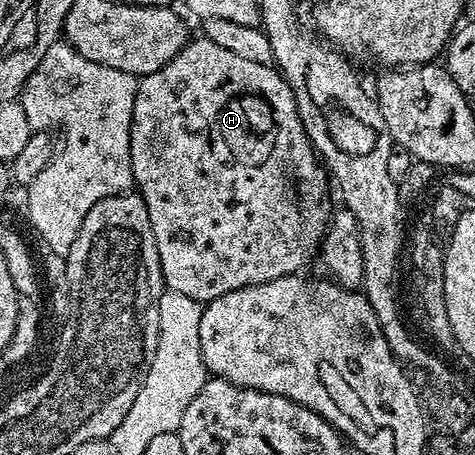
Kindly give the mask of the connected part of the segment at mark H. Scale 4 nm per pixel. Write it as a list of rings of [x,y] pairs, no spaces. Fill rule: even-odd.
[[[207,38],[199,39],[189,39],[177,56],[166,62],[160,70],[155,70],[149,76],[139,77],[130,126],[130,166],[135,191],[144,199],[146,210],[150,214],[150,230],[154,230],[154,242],[158,242],[158,258],[162,266],[165,289],[186,294],[186,298],[207,302],[222,294],[230,294],[230,290],[299,273],[300,267],[312,255],[315,257],[321,251],[321,240],[328,228],[329,217],[334,212],[334,205],[328,201],[329,181],[296,109],[292,87],[279,71],[272,64],[250,62],[249,59],[233,54]]]

